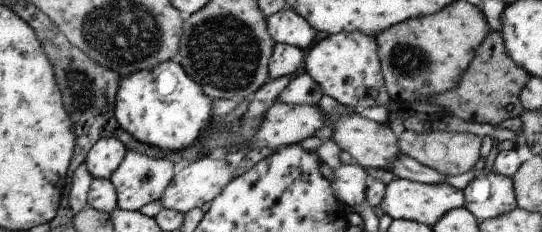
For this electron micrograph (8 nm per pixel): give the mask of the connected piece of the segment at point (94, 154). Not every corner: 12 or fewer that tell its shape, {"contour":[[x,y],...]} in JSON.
{"contour":[[99,138],[86,153],[93,179],[109,179],[126,148]]}

